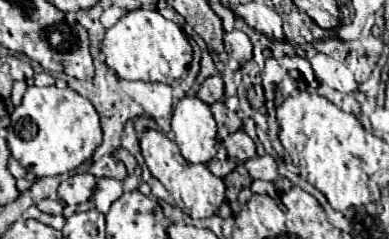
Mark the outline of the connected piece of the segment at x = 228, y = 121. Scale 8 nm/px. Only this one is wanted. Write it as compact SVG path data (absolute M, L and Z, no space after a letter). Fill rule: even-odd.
M215 102L215 104L211 106L211 110L213 110L213 116L215 116L215 121L217 123L218 140L223 140L226 136L241 128L241 119L235 112L227 110L223 102Z

